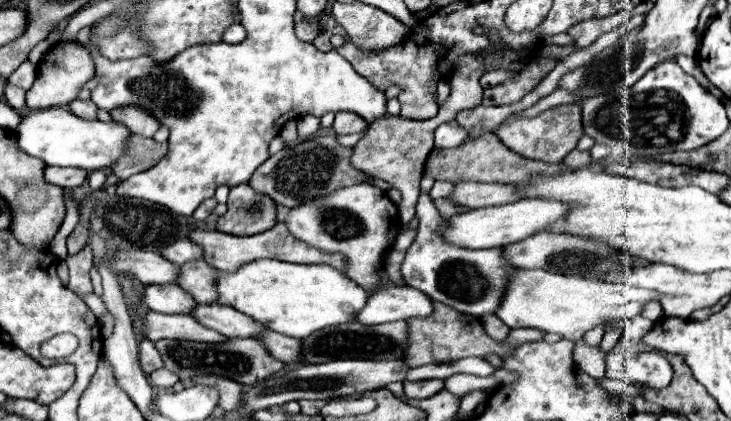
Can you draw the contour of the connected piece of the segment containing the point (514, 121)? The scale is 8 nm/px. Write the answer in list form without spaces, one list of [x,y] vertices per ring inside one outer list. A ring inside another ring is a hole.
[[[560,104],[550,110],[540,112],[538,116],[522,116],[522,114],[512,114],[508,116],[494,132],[500,136],[500,142],[506,148],[512,148],[512,152],[532,158],[532,160],[544,160],[548,164],[562,164],[564,156],[572,152],[582,138],[582,116],[580,116],[580,104]]]

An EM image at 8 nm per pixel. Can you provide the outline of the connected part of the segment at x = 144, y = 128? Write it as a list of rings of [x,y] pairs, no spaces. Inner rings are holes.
[[[134,106],[116,108],[110,114],[116,122],[122,122],[136,136],[154,136],[154,132],[160,128],[160,124],[150,114],[146,114],[140,108],[134,108]]]

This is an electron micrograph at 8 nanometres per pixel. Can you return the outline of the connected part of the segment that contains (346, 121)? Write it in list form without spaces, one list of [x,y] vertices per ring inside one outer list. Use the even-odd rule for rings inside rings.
[[[338,112],[332,128],[336,134],[356,134],[364,132],[368,124],[364,124],[364,120],[360,120],[360,116],[356,116],[354,112]]]

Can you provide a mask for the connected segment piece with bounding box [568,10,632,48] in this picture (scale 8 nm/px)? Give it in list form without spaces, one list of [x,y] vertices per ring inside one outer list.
[[[620,10],[620,12],[616,12],[616,14],[612,14],[612,16],[606,16],[606,18],[584,20],[584,22],[580,22],[580,24],[572,26],[572,28],[568,30],[568,34],[576,40],[574,46],[586,48],[586,46],[590,46],[600,34],[610,32],[610,30],[622,26],[626,20],[630,20],[630,16],[632,16],[632,14],[630,14],[628,10]]]

